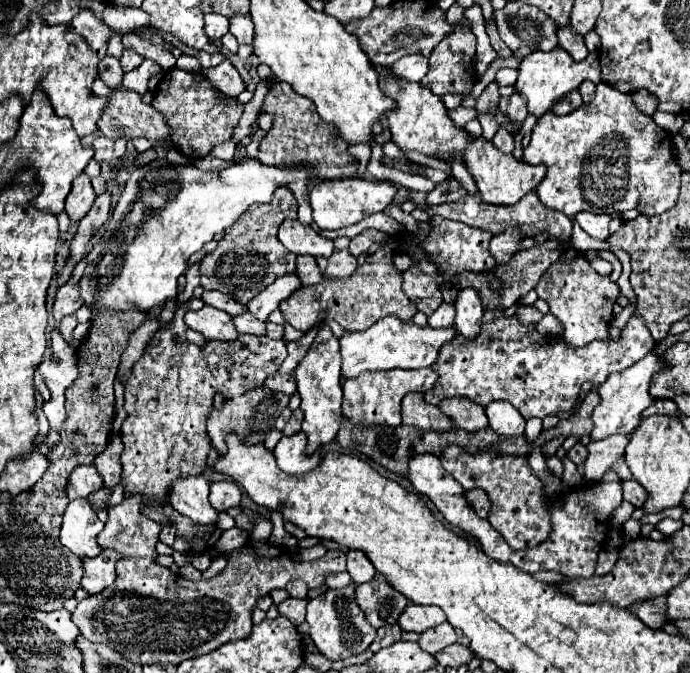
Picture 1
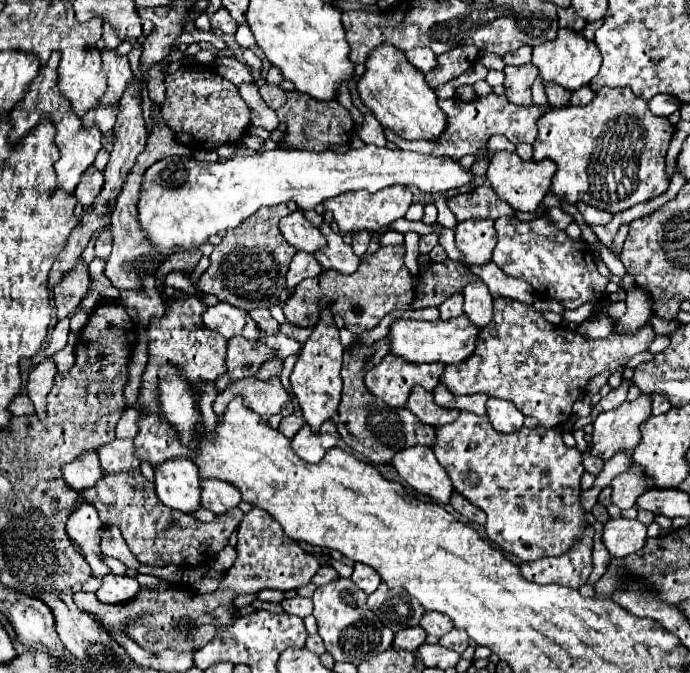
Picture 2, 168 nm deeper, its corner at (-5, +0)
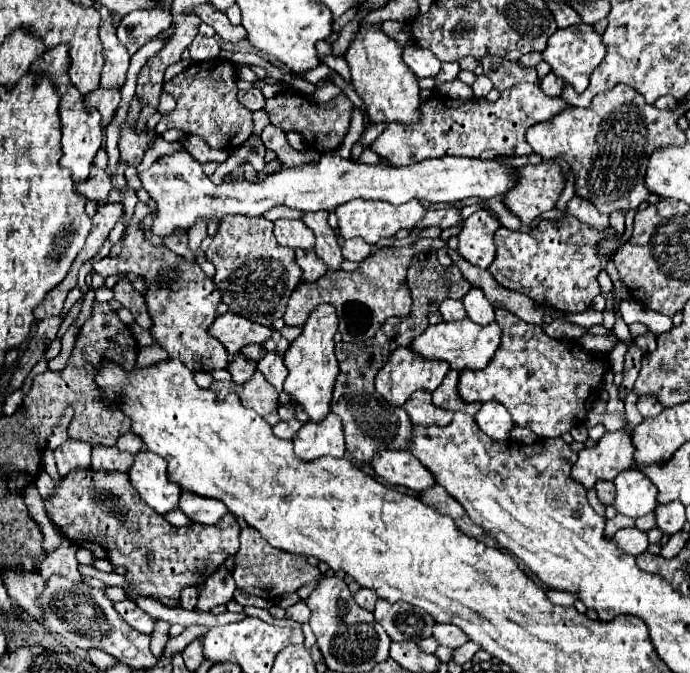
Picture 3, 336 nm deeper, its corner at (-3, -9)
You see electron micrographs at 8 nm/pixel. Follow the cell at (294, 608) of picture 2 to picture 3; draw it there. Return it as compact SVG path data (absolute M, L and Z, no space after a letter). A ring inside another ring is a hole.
M298 601L296 605L292 605L292 607L286 609L286 617L292 619L292 621L298 621L298 623L308 623L308 619L310 619L310 609L306 607L304 601Z

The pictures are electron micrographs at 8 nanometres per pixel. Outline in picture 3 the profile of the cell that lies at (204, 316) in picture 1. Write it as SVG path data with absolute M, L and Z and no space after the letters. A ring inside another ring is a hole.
M230 311L218 315L210 327L210 335L216 337L228 353L238 353L242 347L250 343L264 343L270 339L272 329L252 323L240 315L232 315Z

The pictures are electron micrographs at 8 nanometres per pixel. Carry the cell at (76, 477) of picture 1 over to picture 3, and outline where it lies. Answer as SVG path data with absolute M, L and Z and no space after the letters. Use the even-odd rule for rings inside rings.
M64 441L58 449L54 449L54 459L56 459L56 467L58 473L62 477L66 477L70 471L74 469L84 469L90 467L90 451L92 447L88 443L80 443L80 441Z

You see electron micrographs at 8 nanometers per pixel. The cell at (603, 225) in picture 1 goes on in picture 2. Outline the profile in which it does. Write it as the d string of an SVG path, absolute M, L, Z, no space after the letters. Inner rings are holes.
M576 204L578 212L584 216L584 220L590 224L590 226L606 226L610 220L612 220L612 214L606 212L606 210L598 210L598 208L592 208L592 206L586 206L586 204Z

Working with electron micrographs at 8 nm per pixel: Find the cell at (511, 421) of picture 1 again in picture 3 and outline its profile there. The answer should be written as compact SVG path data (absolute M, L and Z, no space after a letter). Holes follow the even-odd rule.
M488 401L482 403L480 411L476 413L476 423L478 427L496 441L508 439L510 437L510 429L514 427L514 421L510 417L510 413L504 409L504 405L496 403L496 401Z

